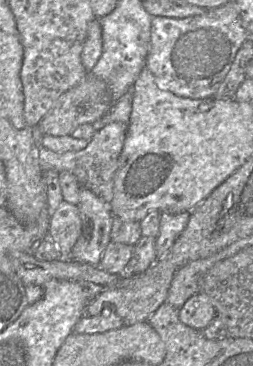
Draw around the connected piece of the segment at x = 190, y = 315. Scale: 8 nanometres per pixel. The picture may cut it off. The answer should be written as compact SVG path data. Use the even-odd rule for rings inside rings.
M201 291L192 295L179 310L181 322L197 330L205 329L216 316L217 312L210 298Z

